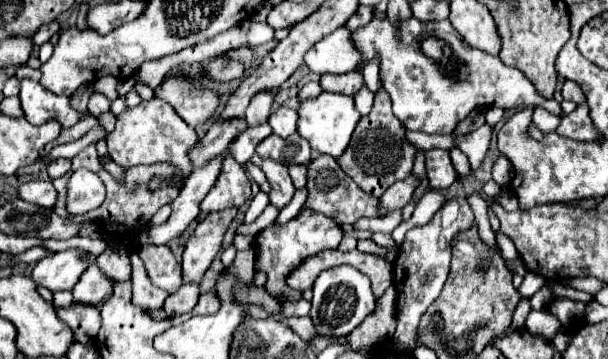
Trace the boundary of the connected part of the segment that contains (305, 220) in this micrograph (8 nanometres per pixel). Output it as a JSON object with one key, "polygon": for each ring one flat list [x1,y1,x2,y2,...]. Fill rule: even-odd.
{"polygon":[[303,211,291,219,285,225,269,225,267,229,263,229,257,235,257,247,259,247,259,259,255,263,255,269,261,269,267,273,267,289,273,295,287,295,289,299,299,299,301,293,293,291,287,287,285,277,289,275,289,271,293,271,297,267,297,263,301,263,303,259,325,251,325,249,337,249,339,241,343,237,343,231,337,227,337,223,333,223,333,219,325,217,325,215,317,215,313,211]]}

